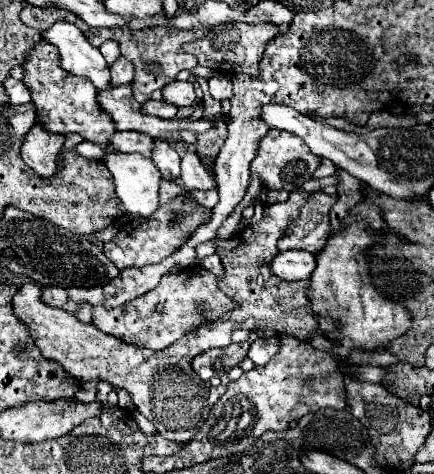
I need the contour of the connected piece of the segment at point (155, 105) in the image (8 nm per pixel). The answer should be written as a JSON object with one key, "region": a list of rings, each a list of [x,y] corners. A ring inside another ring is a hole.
{"region":[[[149,100],[141,106],[141,112],[143,114],[149,114],[149,116],[157,116],[157,118],[165,118],[165,120],[171,120],[177,116],[177,106],[173,104],[167,104],[165,100]]]}

